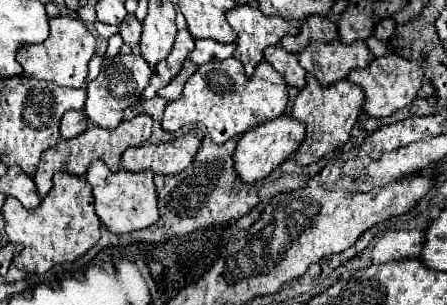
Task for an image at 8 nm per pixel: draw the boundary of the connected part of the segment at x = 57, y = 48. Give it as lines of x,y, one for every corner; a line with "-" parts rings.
58,16
50,18
50,36
40,44
28,44
20,48
16,52
16,60
24,68
24,76
56,82
58,86
82,88
88,78
88,62
92,60
94,50
96,50
96,38
78,18

